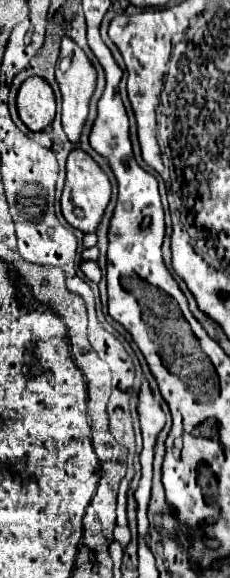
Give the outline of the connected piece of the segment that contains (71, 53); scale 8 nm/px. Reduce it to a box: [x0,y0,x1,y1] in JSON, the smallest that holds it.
[56,37,96,143]

